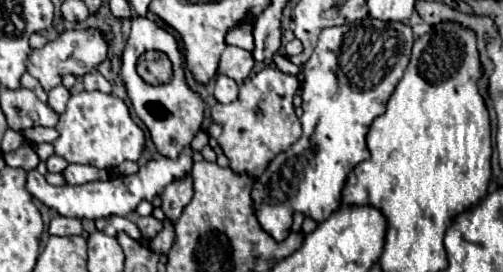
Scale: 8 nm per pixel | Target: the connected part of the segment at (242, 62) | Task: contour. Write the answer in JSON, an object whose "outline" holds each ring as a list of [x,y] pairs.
{"outline":[[[226,47],[220,59],[218,73],[224,73],[232,77],[236,83],[242,83],[254,67],[254,57],[250,51],[244,51],[240,47]]]}

